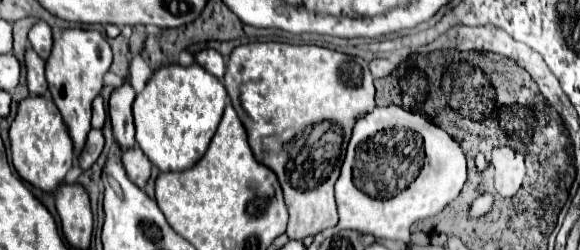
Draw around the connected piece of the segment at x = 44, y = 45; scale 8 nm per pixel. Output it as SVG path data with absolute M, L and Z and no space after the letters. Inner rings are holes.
M36 23L30 33L28 33L28 39L32 43L32 49L46 61L50 57L50 49L52 49L52 43L54 43L54 37L52 37L52 29L46 25L46 23Z

